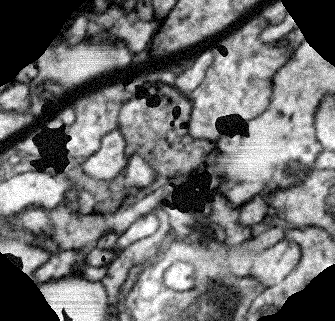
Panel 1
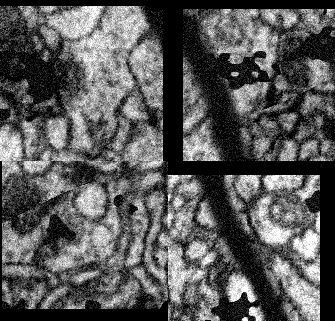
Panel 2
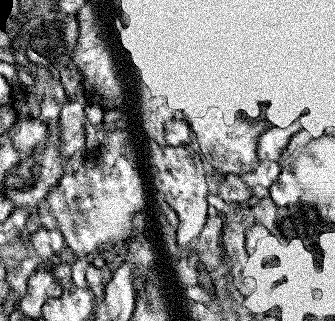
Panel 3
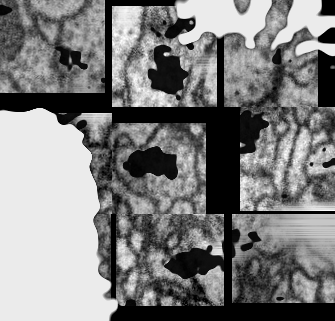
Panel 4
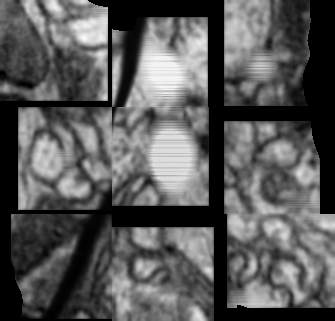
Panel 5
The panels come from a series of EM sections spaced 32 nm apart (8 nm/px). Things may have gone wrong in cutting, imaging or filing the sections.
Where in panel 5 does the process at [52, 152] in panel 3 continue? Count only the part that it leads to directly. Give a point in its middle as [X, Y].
[272, 191]

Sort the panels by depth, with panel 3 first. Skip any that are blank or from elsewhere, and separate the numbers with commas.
3, 5, 2, 1, 4

